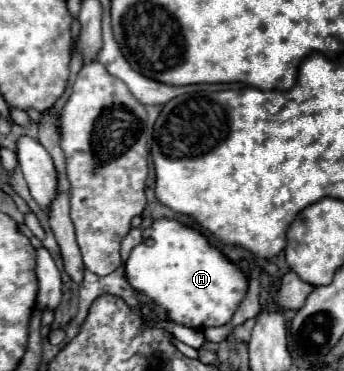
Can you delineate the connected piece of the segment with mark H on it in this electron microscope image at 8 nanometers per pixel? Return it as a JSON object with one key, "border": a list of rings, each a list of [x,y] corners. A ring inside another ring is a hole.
{"border":[[[167,217],[155,219],[153,225],[143,231],[141,243],[133,247],[125,263],[125,271],[127,271],[129,285],[145,293],[157,307],[165,309],[169,321],[191,329],[201,329],[201,331],[207,327],[219,327],[231,323],[235,311],[239,309],[249,289],[247,275],[233,261],[229,261],[217,247],[213,247],[203,233],[177,219],[167,219]]]}

